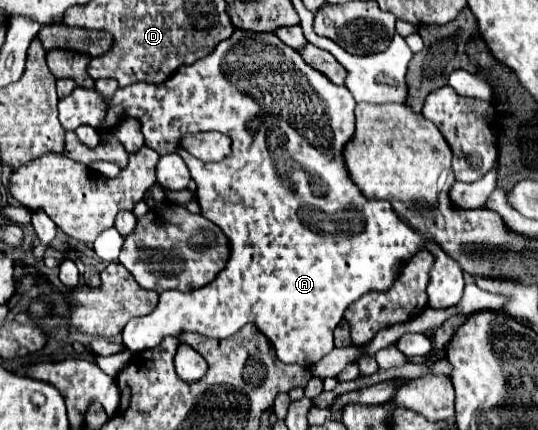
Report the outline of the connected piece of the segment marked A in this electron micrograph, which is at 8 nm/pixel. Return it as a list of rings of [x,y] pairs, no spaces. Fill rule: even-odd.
[[[237,29],[227,41],[221,41],[211,55],[193,65],[183,65],[159,85],[133,83],[125,89],[119,87],[113,97],[105,97],[97,93],[97,89],[77,87],[69,97],[59,101],[59,121],[63,129],[89,125],[111,131],[111,127],[117,127],[123,119],[133,117],[141,123],[147,147],[155,149],[159,155],[178,153],[187,163],[191,179],[197,183],[201,215],[217,223],[229,241],[229,261],[215,281],[189,293],[165,291],[153,313],[135,317],[125,325],[123,345],[133,353],[151,349],[167,335],[185,331],[227,339],[243,325],[253,323],[273,343],[283,363],[297,363],[309,369],[334,349],[333,334],[343,311],[369,291],[383,293],[391,289],[405,261],[421,249],[427,249],[435,257],[427,285],[429,305],[433,309],[447,309],[461,301],[465,281],[457,261],[439,245],[405,225],[395,215],[389,201],[367,199],[361,189],[349,181],[343,159],[343,149],[355,133],[355,101],[349,89],[331,83],[319,71],[311,69],[295,49],[281,43],[273,33],[245,33]],[[197,131],[219,131],[227,135],[231,139],[231,155],[219,163],[203,163],[193,157],[180,146],[180,140],[183,135]],[[311,223],[329,223],[329,229],[319,231],[317,225]]]

